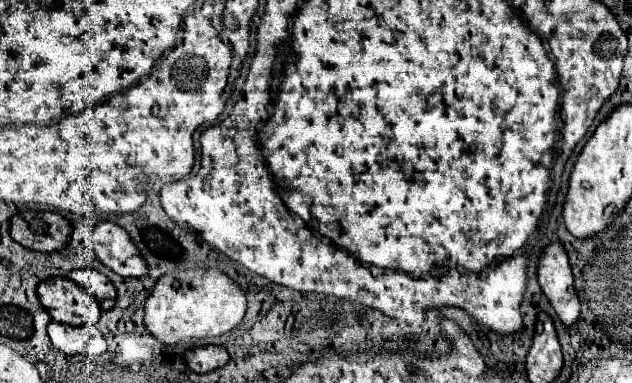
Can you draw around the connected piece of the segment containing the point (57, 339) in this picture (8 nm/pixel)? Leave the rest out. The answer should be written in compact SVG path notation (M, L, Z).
M50 322L48 336L56 350L64 354L104 354L106 352L106 340L102 338L102 332L90 324L82 326L68 326L60 322Z

